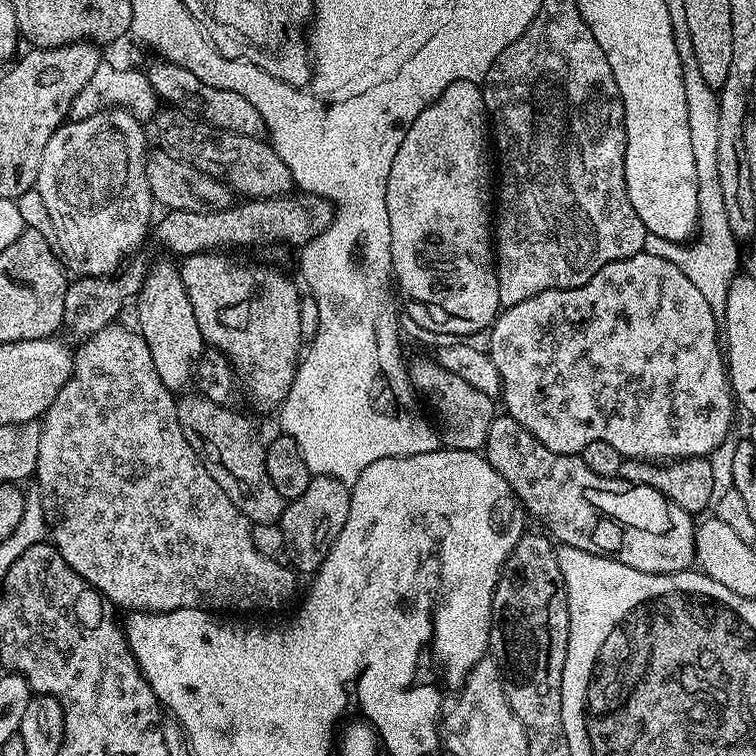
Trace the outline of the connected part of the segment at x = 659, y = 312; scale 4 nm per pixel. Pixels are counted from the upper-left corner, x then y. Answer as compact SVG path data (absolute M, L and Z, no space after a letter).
M650 250L634 254L630 258L622 258L618 262L610 262L577 288L555 288L542 290L542 294L534 294L534 298L526 298L526 302L518 302L518 306L503 309L490 329L490 344L487 350L489 358L498 366L500 387L502 389L503 411L514 418L546 450L554 450L558 454L574 456L581 452L590 442L608 442L618 450L622 458L630 460L646 460L649 462L671 462L673 460L689 460L695 456L711 457L718 445L729 439L728 431L732 428L732 408L734 397L732 382L728 378L726 356L722 351L722 332L718 327L718 318L714 310L710 310L710 302L698 291L698 286L661 256L655 256Z

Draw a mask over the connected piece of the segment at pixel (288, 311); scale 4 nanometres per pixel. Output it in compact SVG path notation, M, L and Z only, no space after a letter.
M196 252L193 256L183 257L182 263L179 265L180 277L182 278L182 286L186 286L186 294L190 298L190 306L194 306L194 318L198 321L198 330L202 330L202 338L205 345L211 346L215 351L221 352L230 362L233 373L238 381L239 387L248 391L248 396L260 408L279 409L283 404L286 394L290 394L290 386L294 382L294 374L296 373L296 365L302 359L302 337L299 330L299 308L302 297L301 289L298 287L297 281L291 280L288 276L283 276L276 268L256 268L252 269L248 264L239 264L236 260L224 256L228 254L217 254L211 252Z

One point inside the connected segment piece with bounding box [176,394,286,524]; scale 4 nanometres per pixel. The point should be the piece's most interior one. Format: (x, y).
(233, 454)

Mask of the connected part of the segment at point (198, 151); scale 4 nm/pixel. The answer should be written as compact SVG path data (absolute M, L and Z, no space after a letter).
M171 106L165 107L155 117L155 124L159 151L202 170L202 174L210 174L210 178L228 185L233 193L240 195L241 192L244 195L241 197L265 200L286 196L293 191L290 166L286 166L286 162L282 162L280 155L272 149L271 143L263 139L215 128L213 124Z

